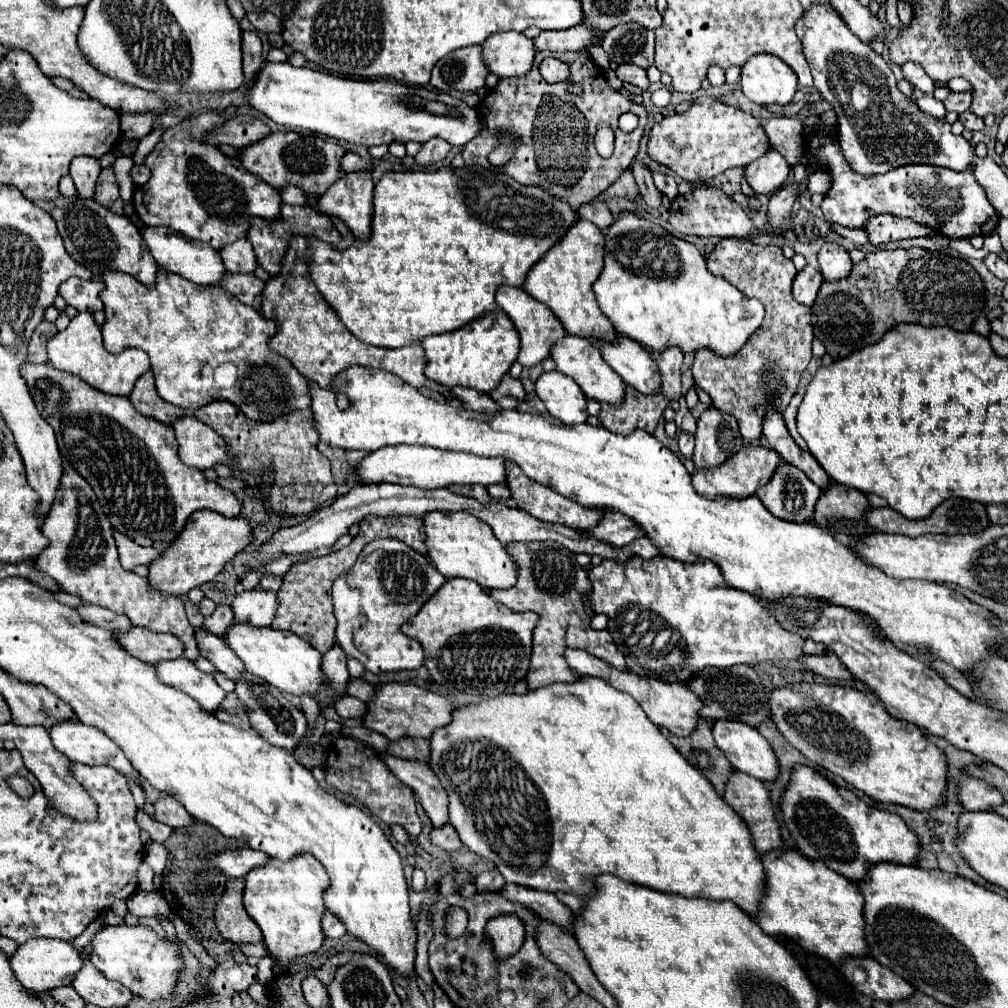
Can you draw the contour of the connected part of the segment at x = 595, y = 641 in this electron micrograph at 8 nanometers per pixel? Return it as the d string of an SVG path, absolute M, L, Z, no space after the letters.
M538 542L538 562L536 552L528 544L508 544L510 554L520 566L518 582L508 590L492 590L490 596L496 602L502 602L514 612L536 612L538 626L534 634L532 660L526 674L530 690L554 684L554 682L574 682L580 676L566 666L564 650L566 648L584 648L588 654L602 658L618 670L628 670L622 652L616 648L608 630L596 632L590 626L590 616L586 614L586 594L590 592L590 580L586 568L582 568L574 554L556 542Z

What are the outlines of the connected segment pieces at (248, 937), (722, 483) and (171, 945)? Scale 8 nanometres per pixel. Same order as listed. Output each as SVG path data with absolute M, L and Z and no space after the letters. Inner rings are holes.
M232 878L226 884L226 892L216 906L216 926L224 940L232 944L256 944L262 940L262 932L248 918L248 912L244 910L242 902L242 892L244 892L244 878Z
M744 446L738 454L728 458L722 466L714 470L694 470L692 482L696 492L700 492L706 498L714 496L726 496L726 498L748 498L752 496L760 486L764 486L772 474L776 472L776 466L782 462L782 458L764 446Z
M106 926L96 934L92 946L94 952L90 954L90 962L108 980L122 982L134 996L146 998L150 1002L172 998L178 976L184 970L176 936L160 938L146 926Z

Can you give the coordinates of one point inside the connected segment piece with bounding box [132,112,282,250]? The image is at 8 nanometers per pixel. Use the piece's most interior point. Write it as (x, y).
(194, 189)

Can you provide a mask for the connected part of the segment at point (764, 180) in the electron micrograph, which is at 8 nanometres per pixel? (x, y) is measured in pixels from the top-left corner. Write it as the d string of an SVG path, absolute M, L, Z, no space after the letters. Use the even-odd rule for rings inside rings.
M768 150L764 158L750 162L744 170L746 182L752 186L756 194L772 194L786 184L790 166L776 150Z

